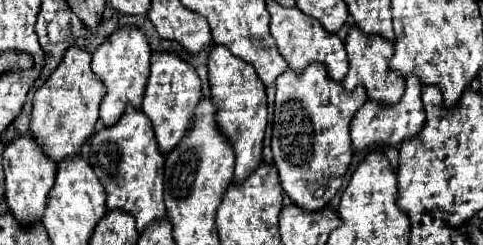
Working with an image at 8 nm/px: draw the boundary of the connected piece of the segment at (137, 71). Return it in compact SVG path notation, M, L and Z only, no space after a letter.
M127 25L115 29L93 53L93 73L105 81L107 95L101 101L101 113L99 117L103 119L105 125L113 125L119 121L127 105L141 107L141 99L145 93L147 77L149 77L149 59L151 59L151 49L147 43L147 37L139 27Z

